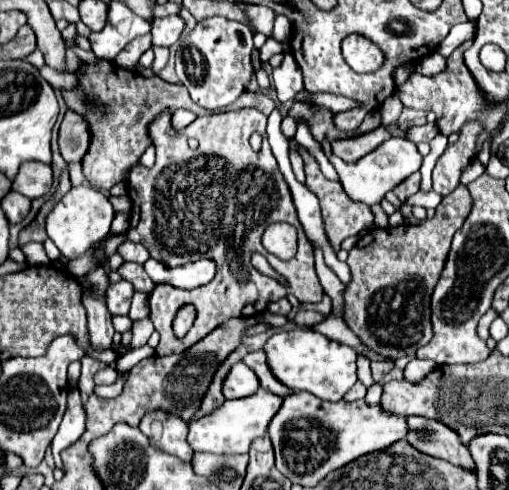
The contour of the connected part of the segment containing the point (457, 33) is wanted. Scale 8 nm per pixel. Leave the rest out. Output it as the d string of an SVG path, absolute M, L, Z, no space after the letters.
M471 21L459 23L459 25L455 25L455 27L449 31L447 39L437 47L437 53L441 53L443 57L449 57L463 41L473 39L473 35L475 35L475 23L471 23Z

